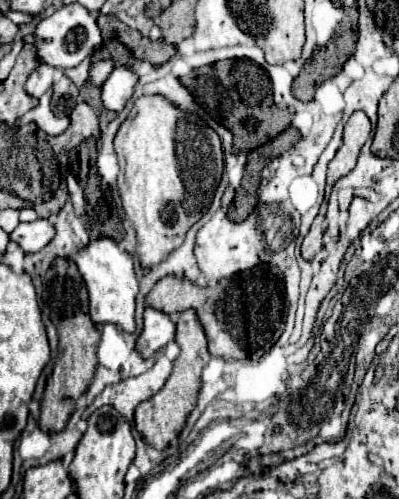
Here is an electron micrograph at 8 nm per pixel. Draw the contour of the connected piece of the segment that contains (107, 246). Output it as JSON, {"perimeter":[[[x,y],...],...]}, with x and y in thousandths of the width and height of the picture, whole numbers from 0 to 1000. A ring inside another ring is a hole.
{"perimeter":[[[251,475],[226,483],[185,511],[185,527],[226,587],[226,635],[236,647],[286,647],[321,667],[336,667],[336,599],[346,587],[346,559],[336,551],[331,511],[296,495],[286,479]]]}

